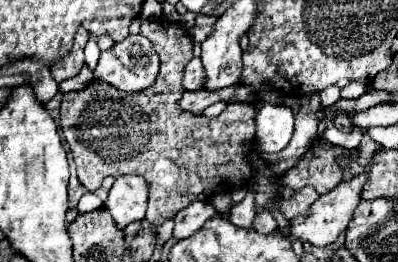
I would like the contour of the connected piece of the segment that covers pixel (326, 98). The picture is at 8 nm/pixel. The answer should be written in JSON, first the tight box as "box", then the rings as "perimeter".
{"box":[319,86,340,107],"perimeter":[[[330,86],[319,92],[319,95],[322,105],[329,107],[340,99],[340,89],[337,86]]]}

